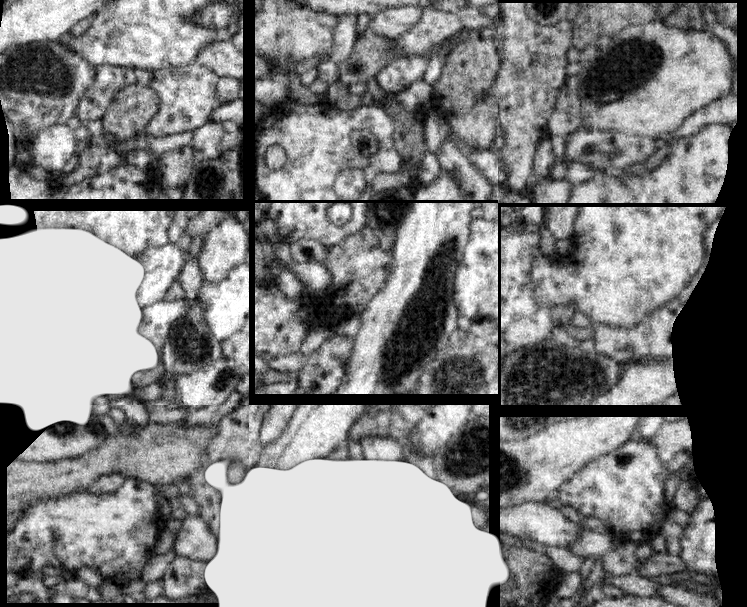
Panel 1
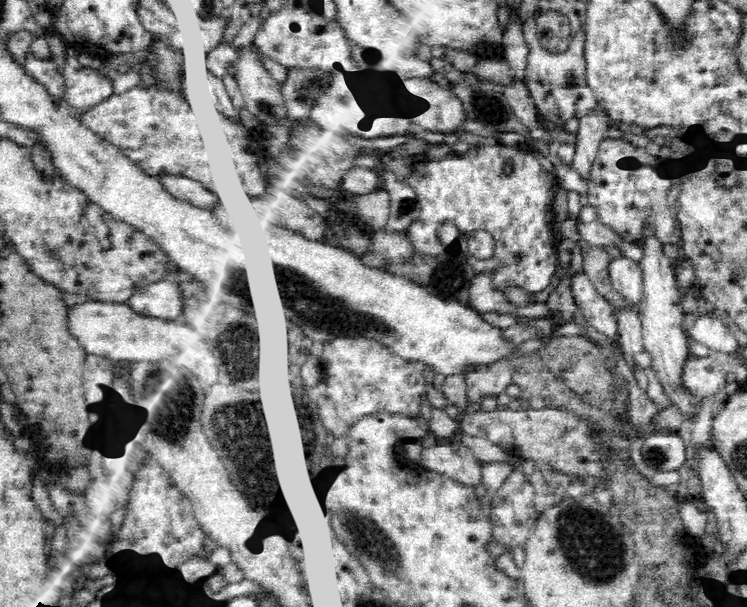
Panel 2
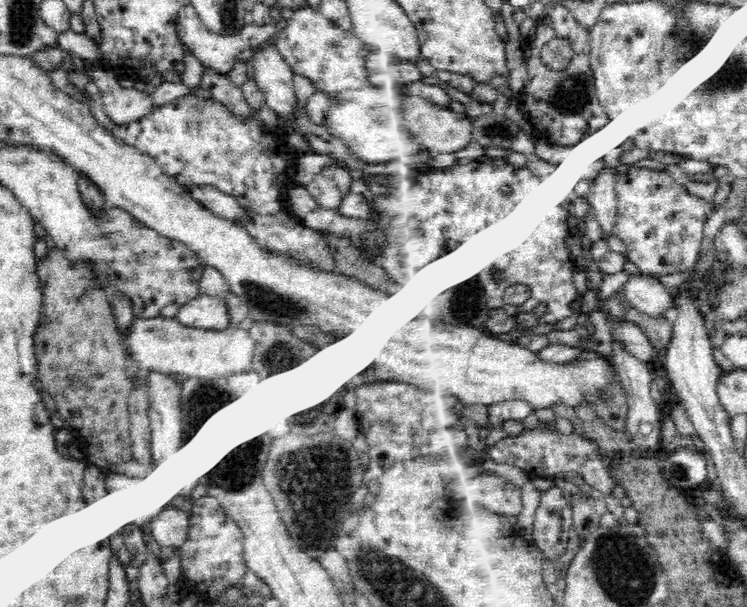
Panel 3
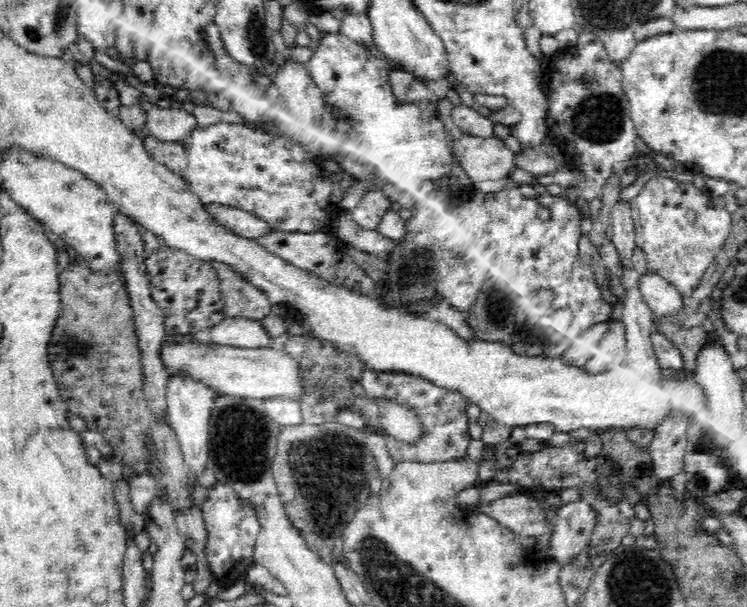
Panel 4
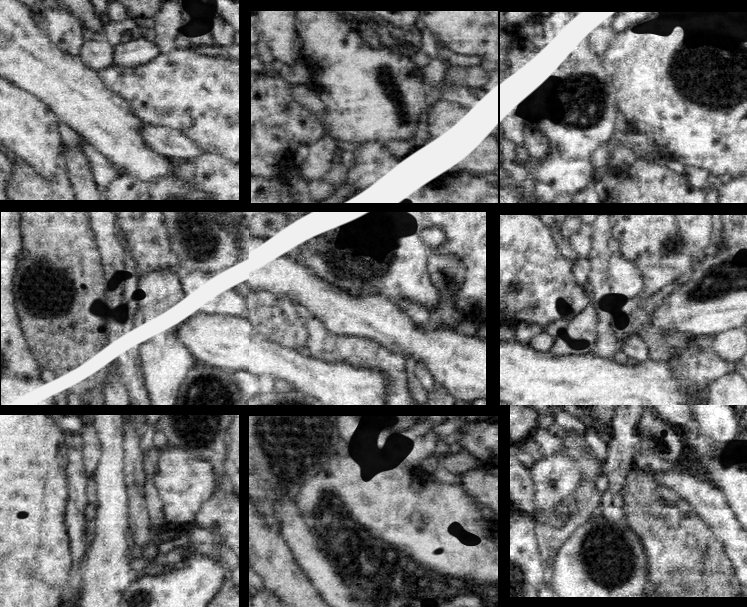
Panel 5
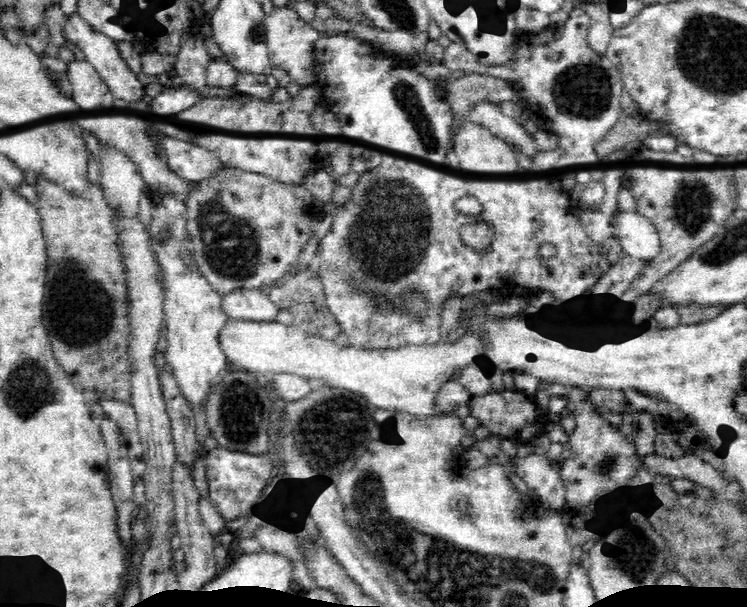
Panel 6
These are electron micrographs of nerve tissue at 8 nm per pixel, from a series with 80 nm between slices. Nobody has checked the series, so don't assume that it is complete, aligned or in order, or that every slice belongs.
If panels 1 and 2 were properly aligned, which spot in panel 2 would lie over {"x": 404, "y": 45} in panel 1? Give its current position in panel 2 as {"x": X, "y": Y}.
{"x": 607, "y": 299}

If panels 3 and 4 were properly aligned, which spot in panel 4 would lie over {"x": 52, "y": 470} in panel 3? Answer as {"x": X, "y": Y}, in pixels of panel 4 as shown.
{"x": 84, "y": 491}

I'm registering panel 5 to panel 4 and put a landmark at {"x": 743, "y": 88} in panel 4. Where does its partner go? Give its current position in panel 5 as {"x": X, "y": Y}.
{"x": 725, "y": 77}

